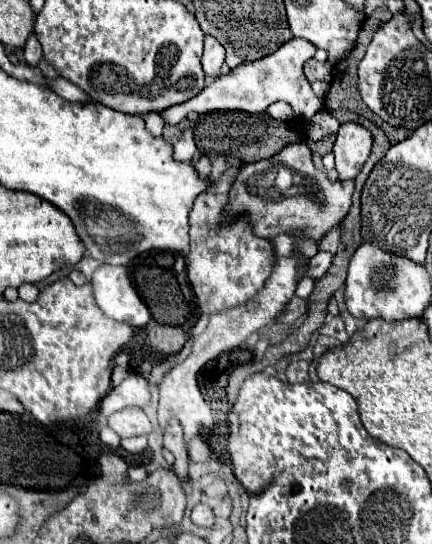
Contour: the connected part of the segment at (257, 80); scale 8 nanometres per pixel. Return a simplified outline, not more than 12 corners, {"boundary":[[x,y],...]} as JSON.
{"boundary":[[290,39],[158,115],[262,113],[286,101],[312,119],[322,101],[302,73],[316,47]]}

